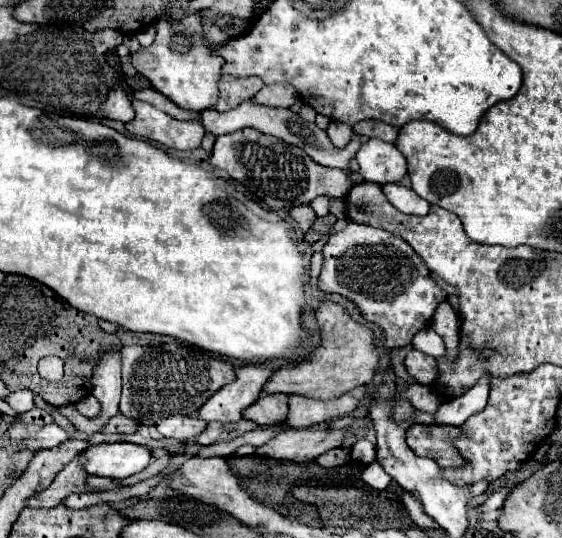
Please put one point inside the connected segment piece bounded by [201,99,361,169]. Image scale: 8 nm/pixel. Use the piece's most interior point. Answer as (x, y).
(282, 123)

